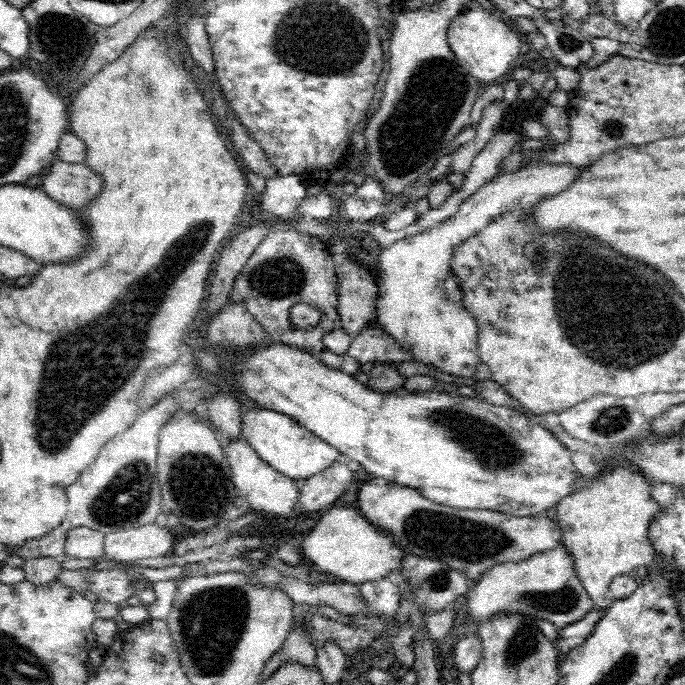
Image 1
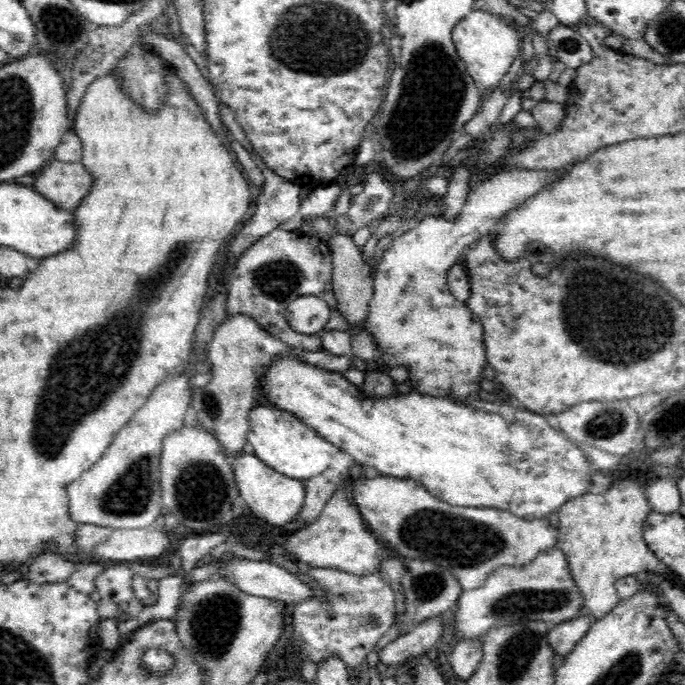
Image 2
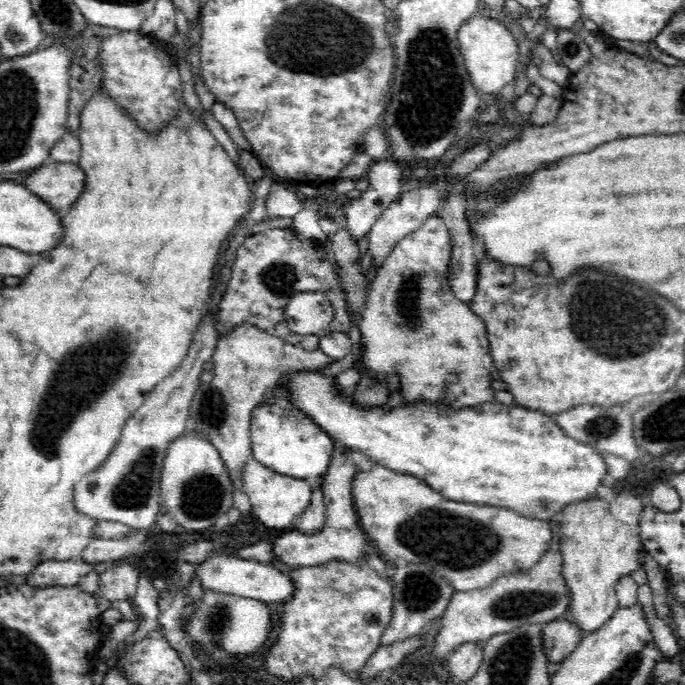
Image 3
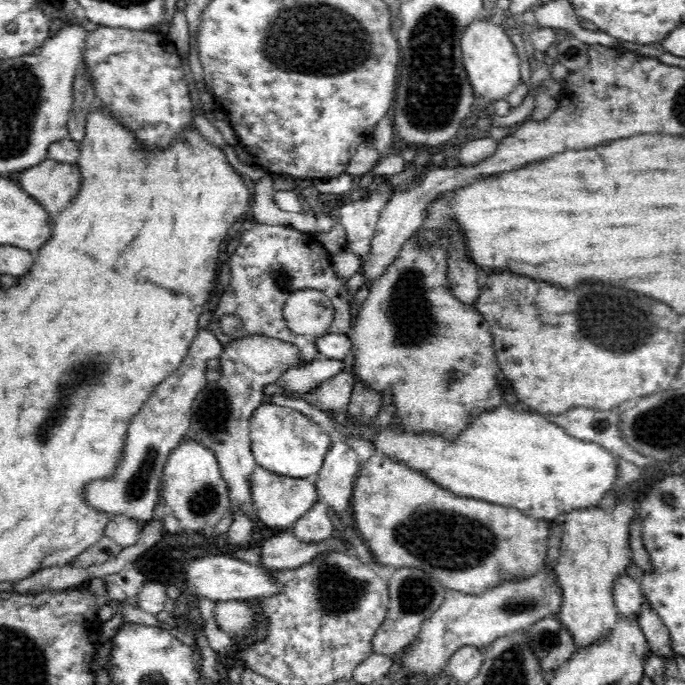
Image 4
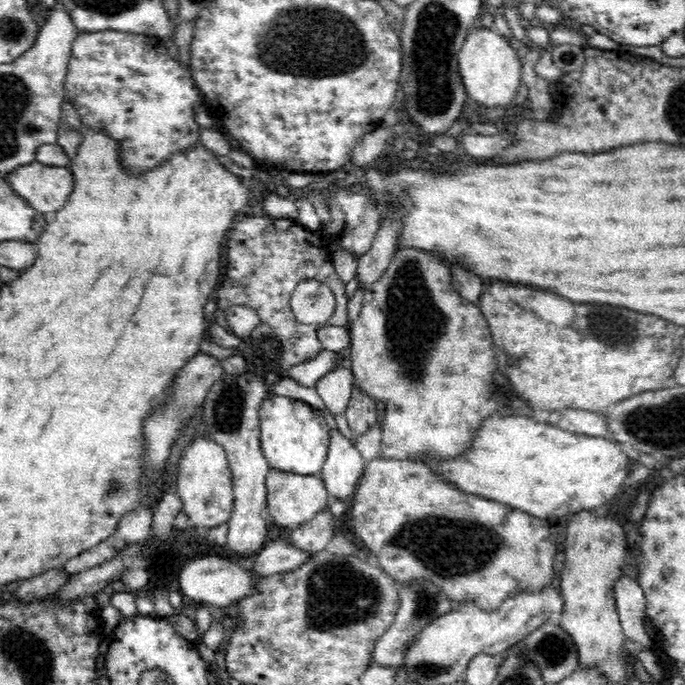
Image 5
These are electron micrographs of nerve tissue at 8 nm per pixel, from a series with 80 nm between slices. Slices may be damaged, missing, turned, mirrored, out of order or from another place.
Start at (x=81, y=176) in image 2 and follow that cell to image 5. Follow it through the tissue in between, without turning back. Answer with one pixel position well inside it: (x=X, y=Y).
(x=45, y=187)

